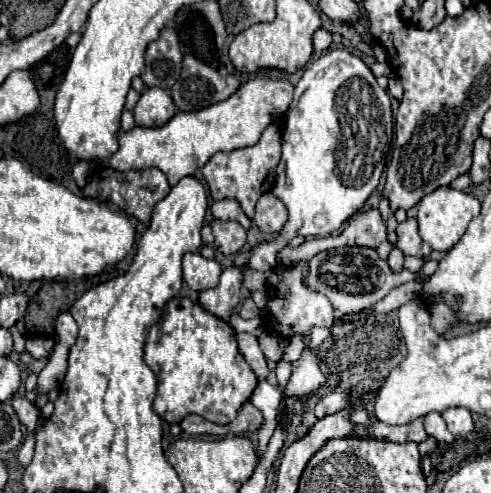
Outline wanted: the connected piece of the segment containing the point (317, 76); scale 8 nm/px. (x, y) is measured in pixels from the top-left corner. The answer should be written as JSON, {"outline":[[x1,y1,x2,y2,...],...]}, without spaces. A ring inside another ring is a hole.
{"outline":[[330,50,328,54,314,60,294,90,294,100,286,110,284,130,282,130,282,160,276,170,274,194,286,204,290,220,286,222,280,236,272,240,263,240,252,250,250,260,244,264,248,270,272,270,277,267,277,254,294,236,330,236,338,230,356,210,364,206,368,196,376,190,382,176,386,156,392,144,392,110,390,96,384,88,378,86,370,68,348,50],[374,104,378,106,378,122,370,114],[342,118,352,118,352,126],[342,134,352,134,352,142]]}

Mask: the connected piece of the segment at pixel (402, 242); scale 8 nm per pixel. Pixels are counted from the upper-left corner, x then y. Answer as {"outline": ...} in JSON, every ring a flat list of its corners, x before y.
{"outline":[[408,216,404,222,398,224,396,236,396,246,404,252,404,256,428,256,430,248,418,236,418,222,414,216]]}

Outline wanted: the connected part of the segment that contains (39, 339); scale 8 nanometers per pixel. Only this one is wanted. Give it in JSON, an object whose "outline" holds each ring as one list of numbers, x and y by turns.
{"outline":[[34,336,26,340,26,352,30,352,34,358,48,358,54,350,54,340,52,338,44,338,44,336]]}

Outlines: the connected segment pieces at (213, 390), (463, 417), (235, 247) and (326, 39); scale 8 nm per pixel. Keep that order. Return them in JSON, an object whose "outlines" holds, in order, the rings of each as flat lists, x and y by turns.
{"outlines":[[[188,298,170,300,160,322,150,328,144,346,144,362,152,368,158,382,154,412,168,424,182,422,188,414,198,414,214,424,228,424,238,416,240,406,250,398,258,384,256,374,238,350,232,326,212,316,210,312,204,312,196,302,190,302]],[[448,408,442,412,444,422,448,424,448,430,456,436,456,438,466,438,468,434,474,432,474,420,470,410,466,408]],[[214,220,210,226,216,236,216,242,214,242,216,250,220,250,226,256,236,254,246,244,246,230,234,220,228,220,228,222]],[[320,28,320,30,314,34,314,50,316,50,316,52,328,50,328,48,330,48,330,42,332,42,330,32,326,32,326,30]]]}

